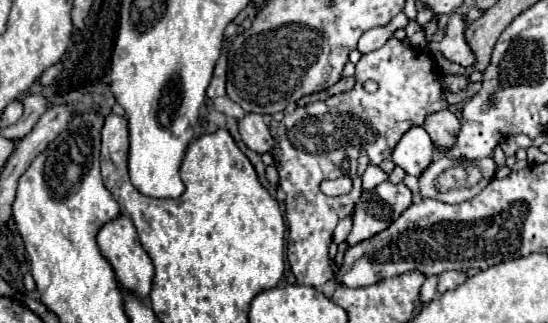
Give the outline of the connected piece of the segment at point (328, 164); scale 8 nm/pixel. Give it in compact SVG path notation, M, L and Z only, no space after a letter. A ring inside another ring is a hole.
M388 40L382 48L364 54L356 64L354 78L356 84L352 90L288 112L274 136L272 156L280 174L278 184L286 192L286 220L290 218L286 256L298 284L312 288L320 288L334 278L328 264L328 246L338 220L352 214L354 204L362 194L360 178L356 174L360 152L364 150L372 164L390 158L404 132L412 126L422 126L428 114L448 108L444 100L446 86L452 92L460 92L470 82L464 76L438 76L428 54L412 52L400 40ZM368 78L378 82L374 94L368 94L362 88L362 82ZM344 158L350 162L346 176L352 178L354 188L344 196L326 196L320 190L320 182L324 178L342 176Z

